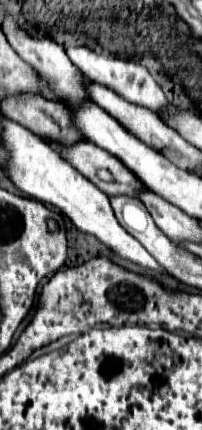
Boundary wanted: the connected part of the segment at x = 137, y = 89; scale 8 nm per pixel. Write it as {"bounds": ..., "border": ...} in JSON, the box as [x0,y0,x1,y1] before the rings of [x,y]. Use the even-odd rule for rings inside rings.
{"bounds":[65,46,169,114],"border":[[[71,46],[71,48],[65,48],[65,52],[71,58],[71,62],[75,62],[75,66],[79,66],[83,74],[87,74],[87,78],[91,78],[93,82],[103,82],[103,86],[111,86],[111,90],[115,90],[117,94],[123,94],[127,102],[139,102],[139,106],[147,106],[149,110],[155,110],[155,114],[159,114],[159,110],[167,110],[169,102],[145,66],[137,62],[113,58],[113,56],[95,54],[85,46]]]}

